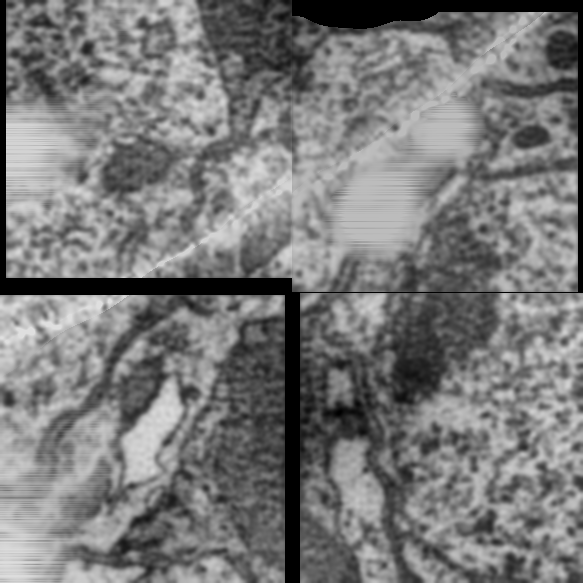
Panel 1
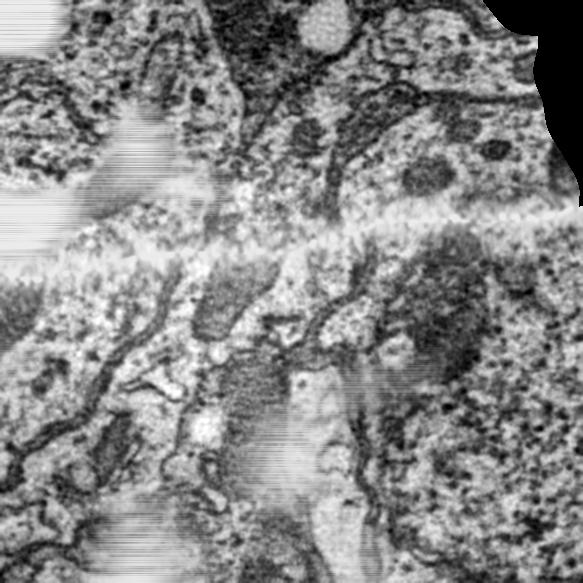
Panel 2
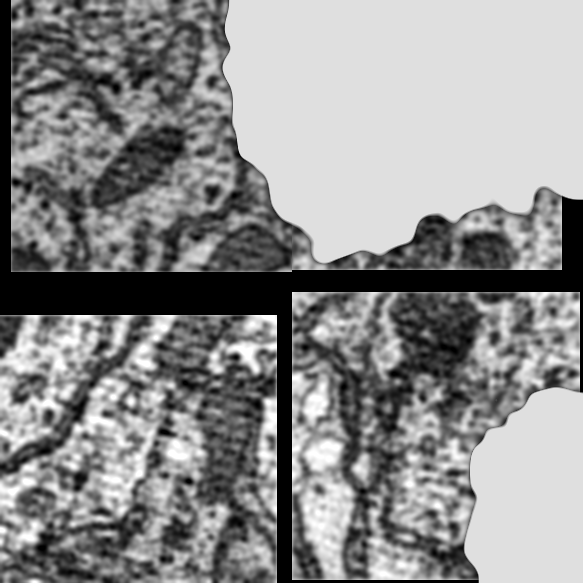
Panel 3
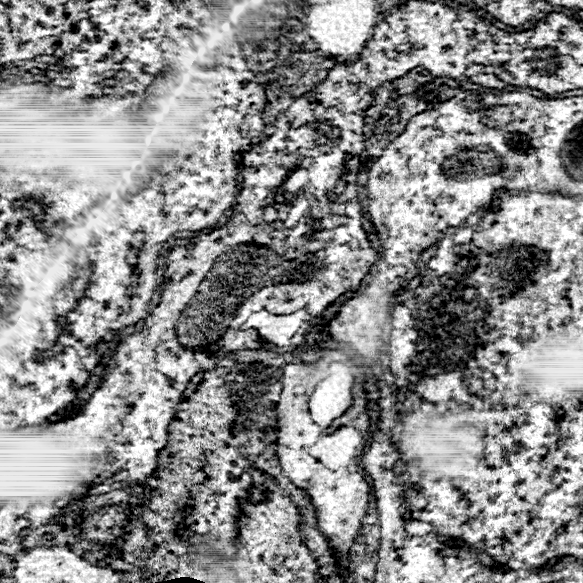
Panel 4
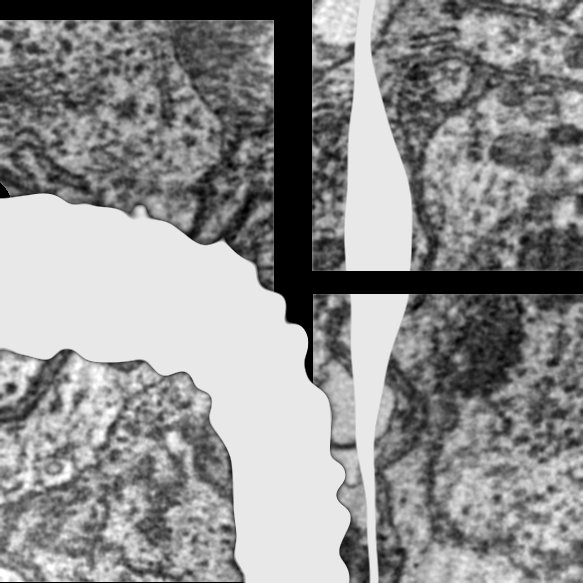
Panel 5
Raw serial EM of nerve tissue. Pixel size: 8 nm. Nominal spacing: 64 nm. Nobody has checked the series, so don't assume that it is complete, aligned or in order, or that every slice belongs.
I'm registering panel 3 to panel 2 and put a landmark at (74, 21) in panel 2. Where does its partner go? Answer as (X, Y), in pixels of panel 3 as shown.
(95, 1)

